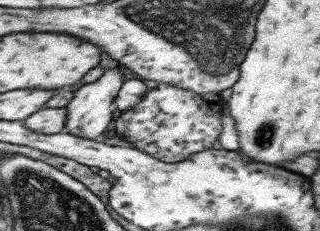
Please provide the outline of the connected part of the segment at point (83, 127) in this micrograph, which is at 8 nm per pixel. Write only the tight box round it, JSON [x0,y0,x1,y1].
[64,68,122,140]

